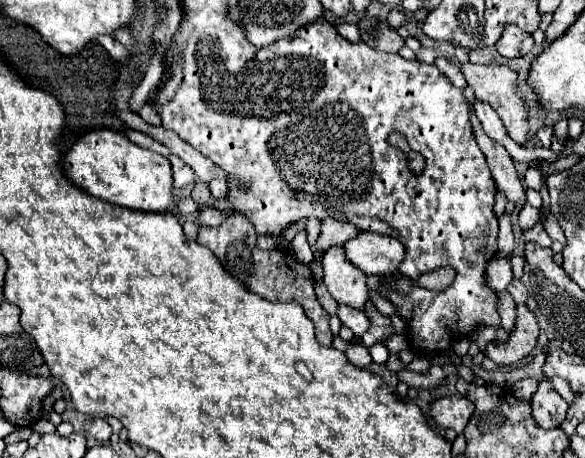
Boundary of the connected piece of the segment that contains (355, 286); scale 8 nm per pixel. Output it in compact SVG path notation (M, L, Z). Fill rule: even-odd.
M343 246L327 248L323 254L323 270L325 270L325 286L329 294L339 302L351 308L363 310L363 304L369 300L367 290L367 274L359 272L343 252Z

